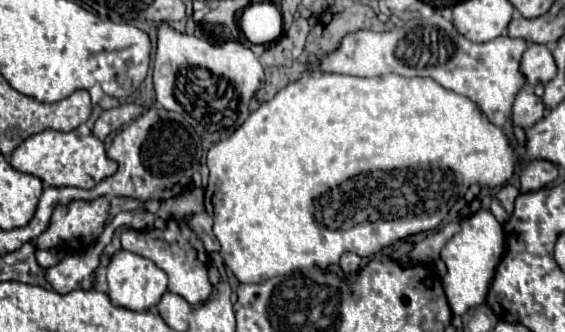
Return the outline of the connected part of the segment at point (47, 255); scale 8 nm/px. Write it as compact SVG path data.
M36 249L35 256L39 265L47 269L59 262L58 253L56 250L40 250Z

